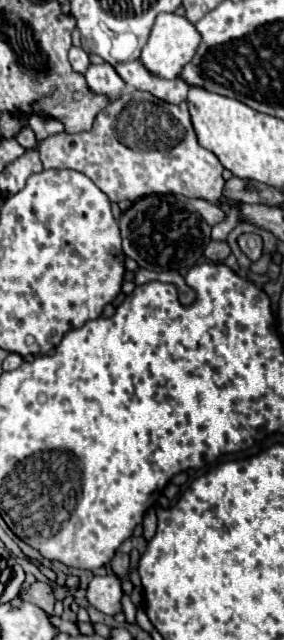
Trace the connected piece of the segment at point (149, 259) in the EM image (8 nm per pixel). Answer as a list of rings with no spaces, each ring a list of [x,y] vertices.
[[[148,195],[136,201],[120,217],[122,249],[140,267],[150,271],[176,269],[182,275],[198,263],[198,253],[210,243],[210,231],[216,223],[222,223],[226,213],[208,201],[190,199],[184,195]]]

